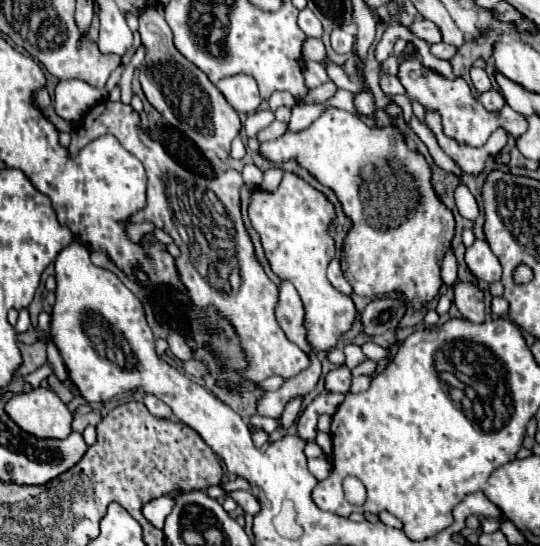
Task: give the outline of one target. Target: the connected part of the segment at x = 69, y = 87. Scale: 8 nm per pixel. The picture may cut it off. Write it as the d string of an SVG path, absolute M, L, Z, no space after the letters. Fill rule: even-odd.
M119 64L109 77L105 88L96 89L80 79L72 81L60 81L54 93L54 111L64 121L80 121L96 101L104 101L112 89L120 82L125 67Z

